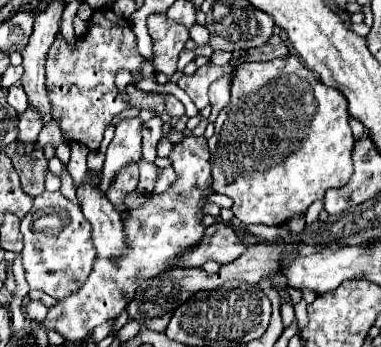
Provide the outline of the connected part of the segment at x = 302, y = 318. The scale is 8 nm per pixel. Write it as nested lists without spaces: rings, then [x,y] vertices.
[[[302,299],[294,306],[295,316],[297,319],[298,330],[301,331],[308,323],[307,303]]]

